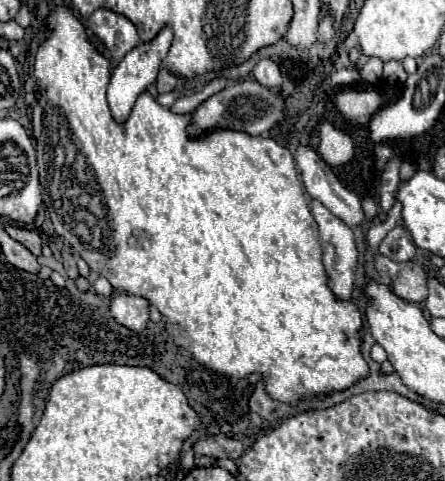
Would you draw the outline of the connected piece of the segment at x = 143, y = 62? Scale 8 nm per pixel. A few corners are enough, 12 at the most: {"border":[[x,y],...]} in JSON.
{"border":[[164,26],[114,68],[112,116],[124,122],[142,90],[158,76],[172,44]]}

